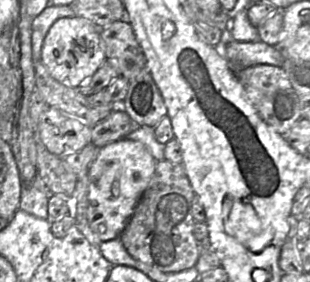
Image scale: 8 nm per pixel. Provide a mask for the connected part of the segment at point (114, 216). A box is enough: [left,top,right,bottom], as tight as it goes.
[88,139,156,241]

